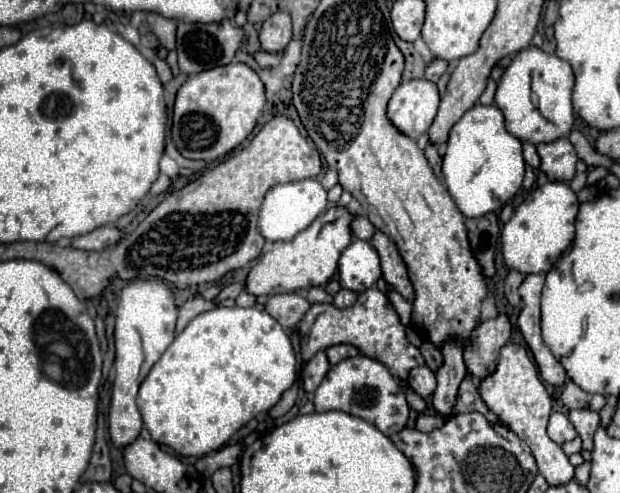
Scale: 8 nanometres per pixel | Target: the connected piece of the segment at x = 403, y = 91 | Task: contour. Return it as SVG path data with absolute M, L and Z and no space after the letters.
M425 78L401 82L387 104L387 118L405 136L417 140L425 134L437 114L437 86Z

